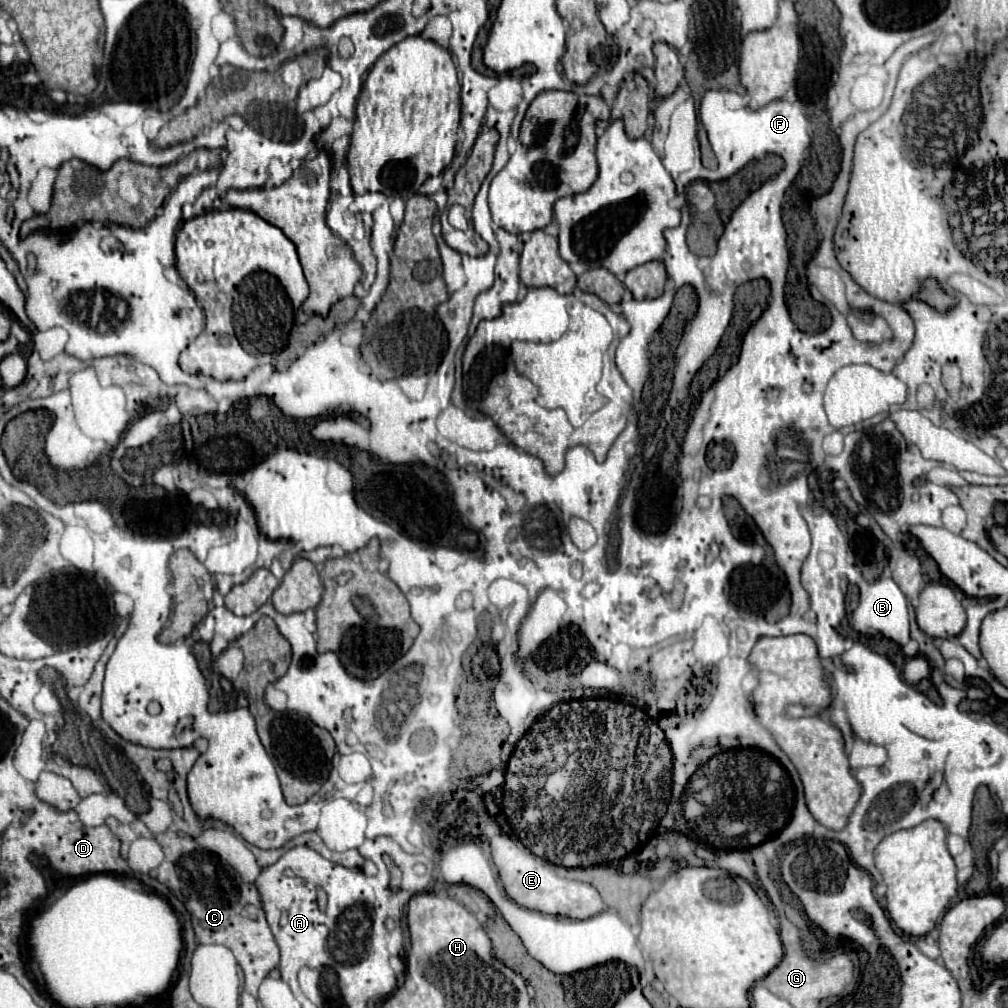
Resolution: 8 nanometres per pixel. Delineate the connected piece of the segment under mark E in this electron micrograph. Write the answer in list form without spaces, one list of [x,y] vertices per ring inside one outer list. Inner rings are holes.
[[[507,835],[491,837],[491,855],[493,855],[493,863],[499,869],[507,895],[515,903],[523,905],[525,909],[535,909],[539,913],[551,913],[551,915],[561,915],[561,917],[571,917],[571,919],[587,919],[605,909],[601,895],[597,893],[595,887],[581,881],[559,877],[553,871],[553,863],[533,855],[517,839],[511,839]]]

